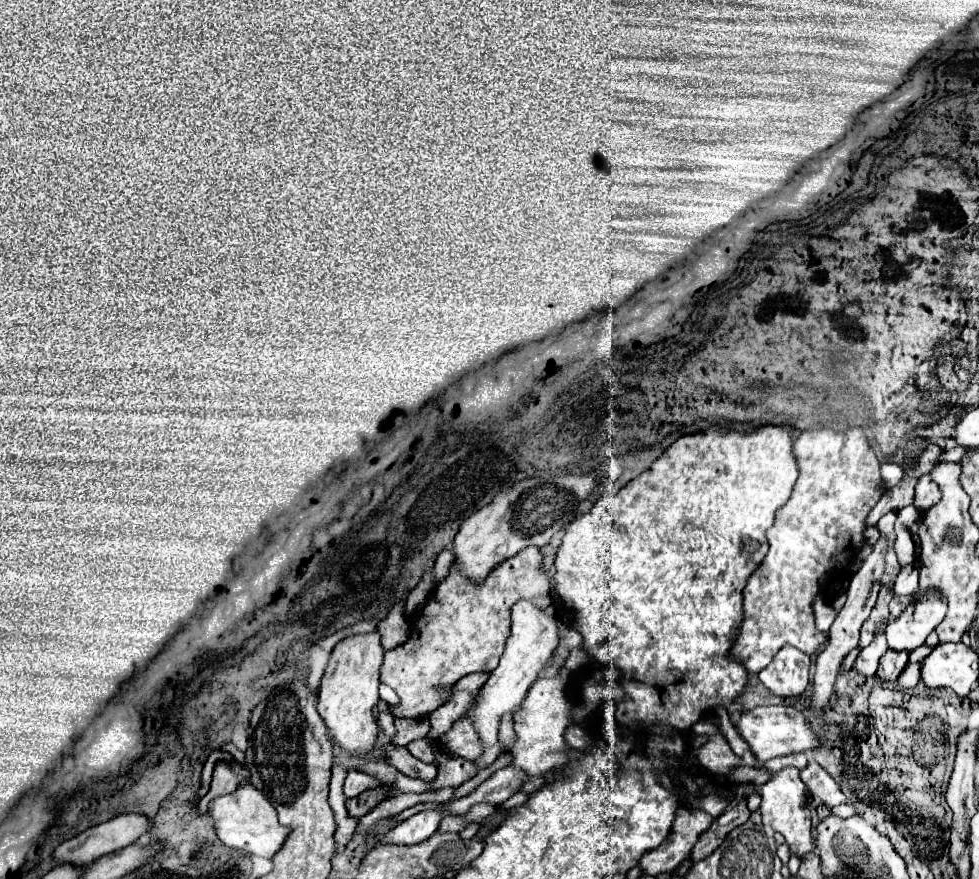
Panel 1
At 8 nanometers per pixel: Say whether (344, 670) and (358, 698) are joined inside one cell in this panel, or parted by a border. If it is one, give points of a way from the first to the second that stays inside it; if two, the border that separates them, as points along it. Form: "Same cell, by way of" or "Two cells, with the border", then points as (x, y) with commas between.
Same cell, by way of (351, 682)

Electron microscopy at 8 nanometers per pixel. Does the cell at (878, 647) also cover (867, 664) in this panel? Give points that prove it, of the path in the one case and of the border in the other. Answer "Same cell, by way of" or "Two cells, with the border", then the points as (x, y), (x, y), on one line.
Same cell, by way of (869, 664)

